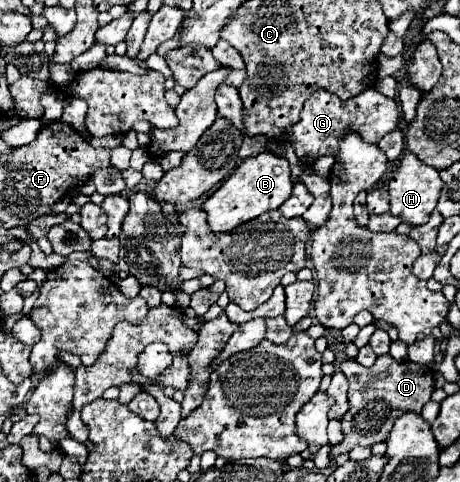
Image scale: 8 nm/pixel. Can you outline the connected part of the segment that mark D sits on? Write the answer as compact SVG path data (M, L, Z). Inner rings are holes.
M390 354L378 356L372 368L364 368L356 360L346 360L340 370L350 380L348 402L350 410L342 416L342 434L344 440L330 450L330 460L340 454L348 454L356 446L374 446L384 442L398 416L406 412L420 414L422 406L430 400L434 392L434 374L428 366L418 366L414 362L394 362Z

